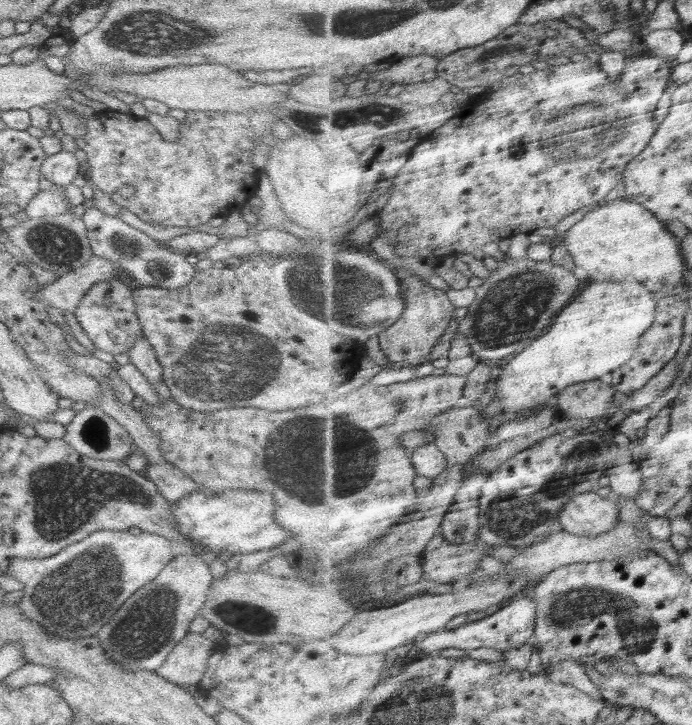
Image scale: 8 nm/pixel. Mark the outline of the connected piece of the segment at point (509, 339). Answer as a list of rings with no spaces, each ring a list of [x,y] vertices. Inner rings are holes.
[[[528,256],[510,258],[476,289],[476,299],[469,306],[466,318],[460,321],[459,332],[468,338],[473,350],[514,344],[522,340],[524,311],[524,340],[536,341],[538,336],[548,334],[546,328],[552,326],[554,318],[570,304],[580,284],[582,280],[572,272],[572,268],[560,266],[553,260],[538,262]]]

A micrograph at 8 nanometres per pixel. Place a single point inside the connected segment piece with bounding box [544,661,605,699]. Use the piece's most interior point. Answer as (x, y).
(574, 673)

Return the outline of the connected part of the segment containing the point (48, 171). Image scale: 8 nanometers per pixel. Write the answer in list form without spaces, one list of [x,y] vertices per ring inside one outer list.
[[[60,151],[46,155],[41,166],[42,177],[50,182],[67,187],[78,174],[79,162],[74,152]]]

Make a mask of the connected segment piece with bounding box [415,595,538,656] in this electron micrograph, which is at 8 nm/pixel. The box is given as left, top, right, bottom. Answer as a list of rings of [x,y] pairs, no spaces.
[[[525,596],[522,599],[511,602],[498,612],[489,617],[475,621],[467,626],[444,631],[429,633],[424,639],[419,639],[415,644],[423,652],[424,656],[444,650],[444,648],[460,648],[470,650],[474,648],[495,648],[498,651],[508,650],[528,642],[534,636],[538,621],[538,603],[533,597]]]

